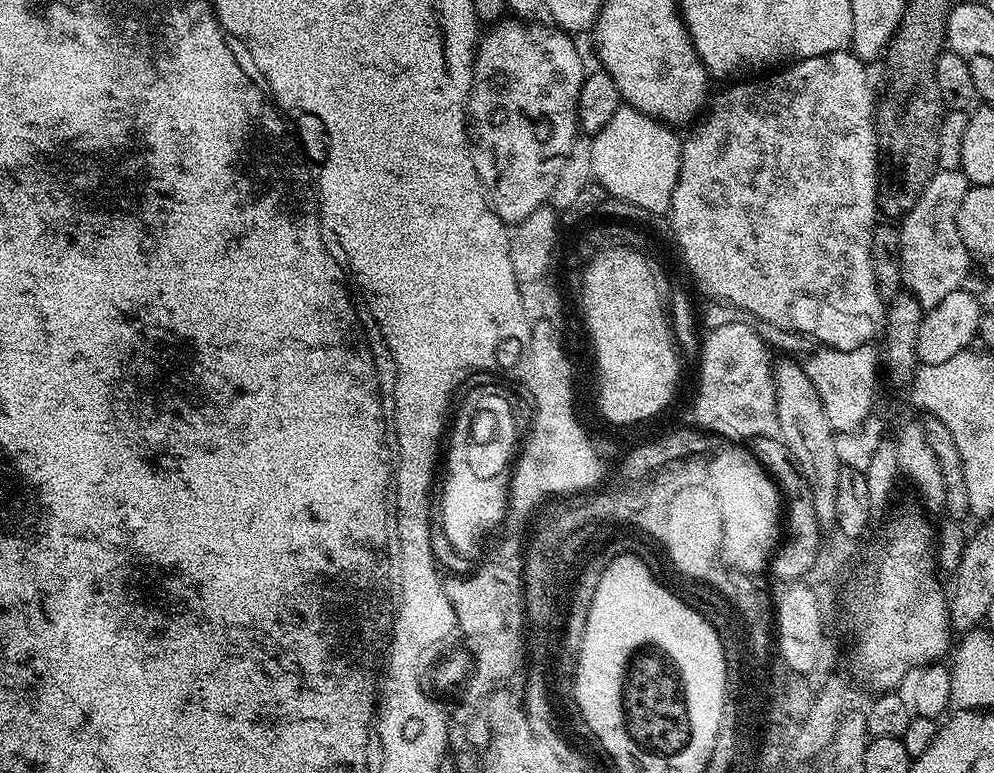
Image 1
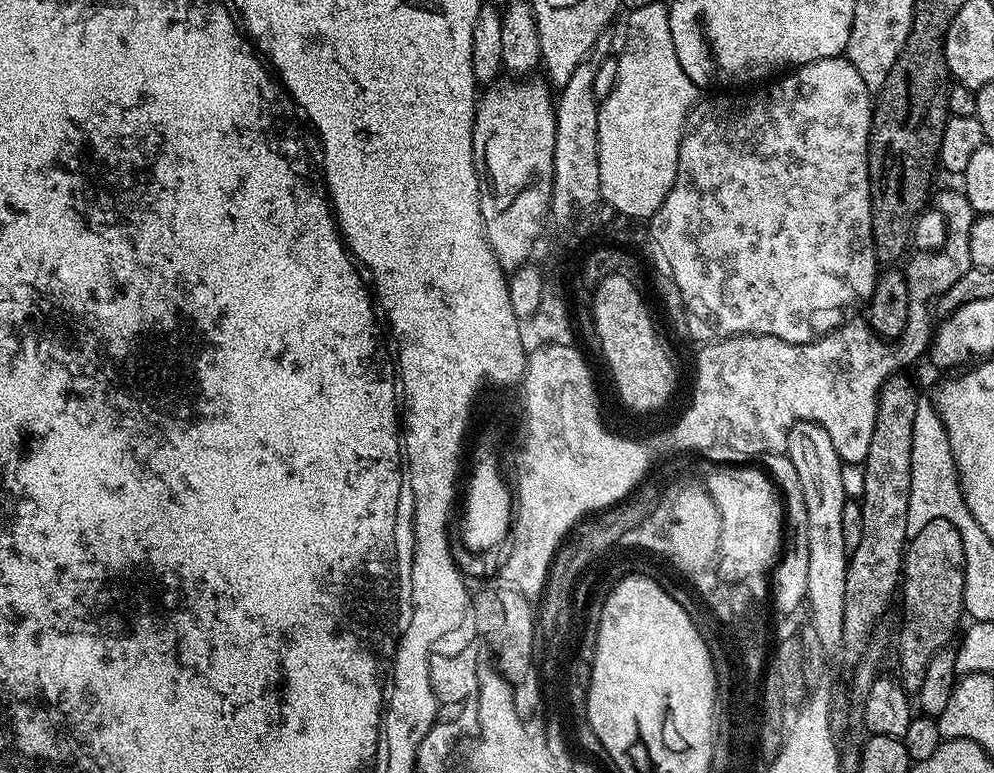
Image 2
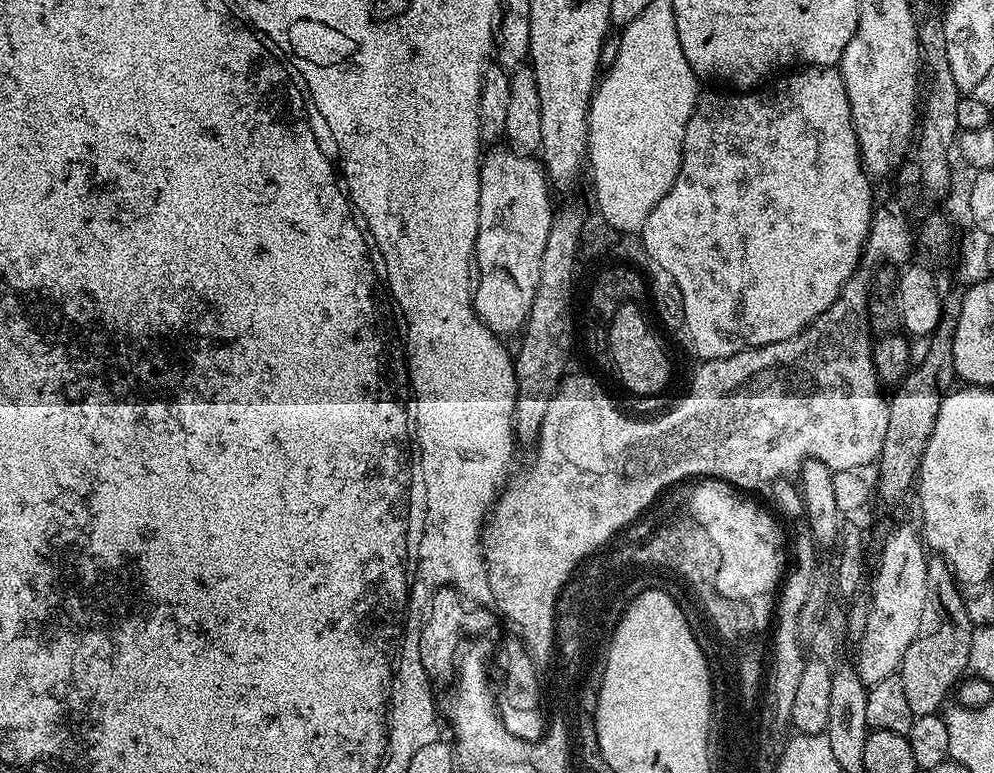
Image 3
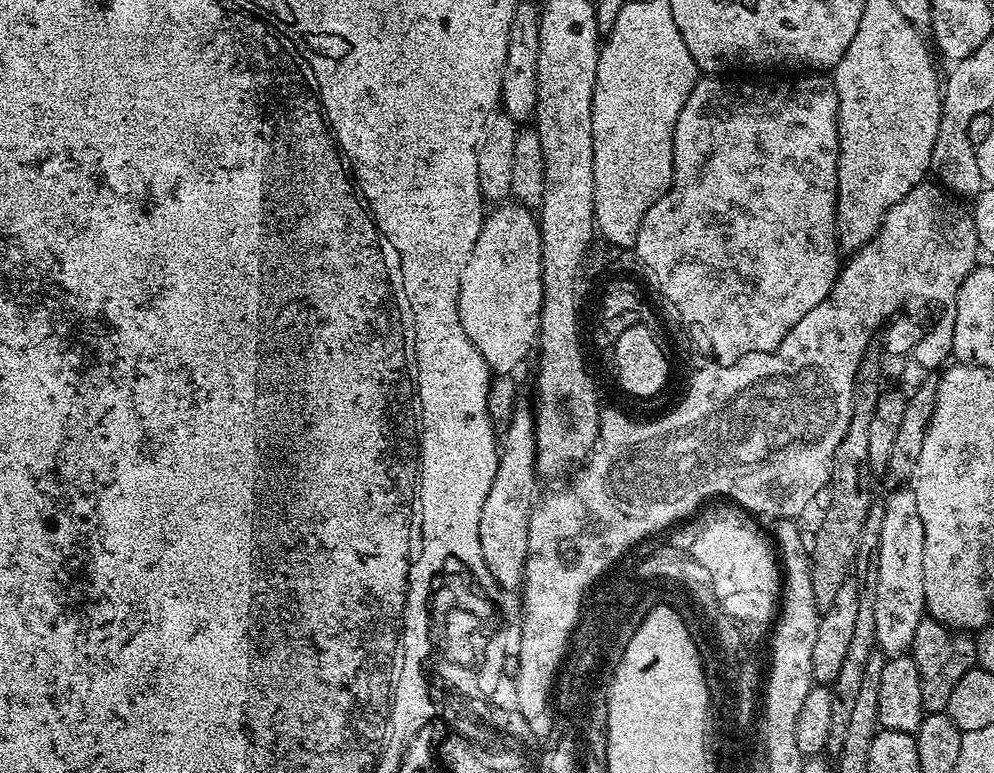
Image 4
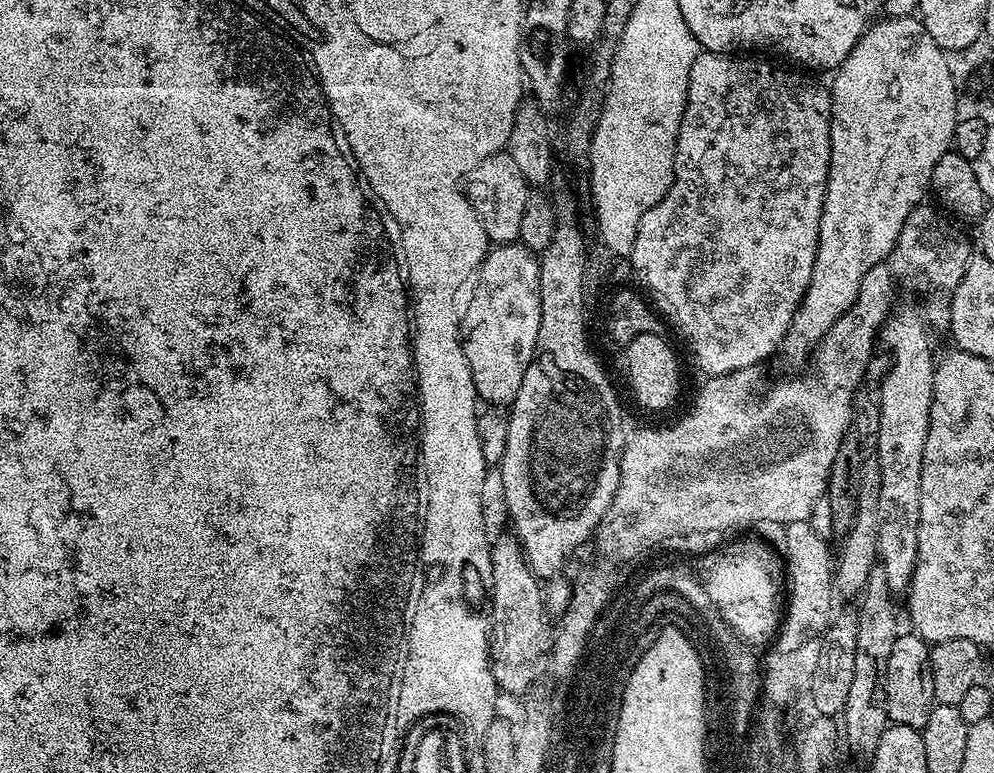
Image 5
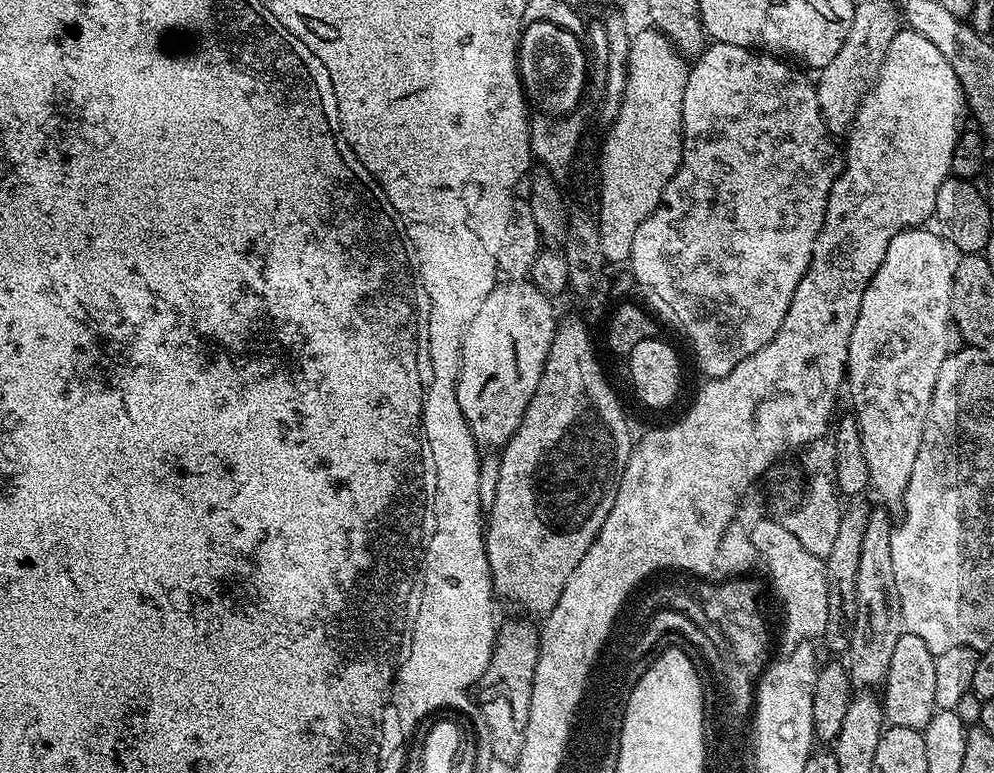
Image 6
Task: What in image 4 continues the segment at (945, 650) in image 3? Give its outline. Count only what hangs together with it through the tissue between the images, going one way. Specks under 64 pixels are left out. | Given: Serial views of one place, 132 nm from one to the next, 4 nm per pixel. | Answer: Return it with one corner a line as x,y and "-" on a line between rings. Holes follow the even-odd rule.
931,618
921,620
918,630
914,630
910,655
918,666
925,713
947,712
954,686
967,671
977,667
975,639
967,631
953,630
939,620

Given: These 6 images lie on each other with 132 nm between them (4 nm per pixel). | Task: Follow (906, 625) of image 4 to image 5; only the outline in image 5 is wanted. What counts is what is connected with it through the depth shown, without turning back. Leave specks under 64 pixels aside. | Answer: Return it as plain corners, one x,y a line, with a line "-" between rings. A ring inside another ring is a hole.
912,308
905,312
893,311
884,321
878,337
881,345
892,348
888,372
878,384
881,417
874,437
874,455
882,474
882,491
878,498
878,564
883,568
888,588
894,594
907,593
912,585
918,554
922,450
926,446
932,405
932,344
928,341
929,329
921,313
917,309
916,312

